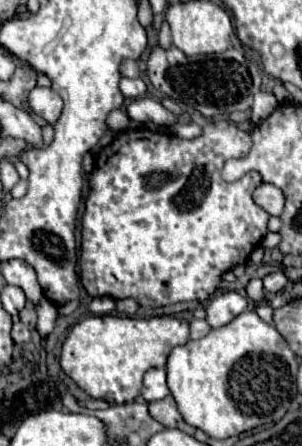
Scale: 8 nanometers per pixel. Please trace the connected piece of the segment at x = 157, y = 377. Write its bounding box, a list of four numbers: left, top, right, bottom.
[141,369,169,403]

